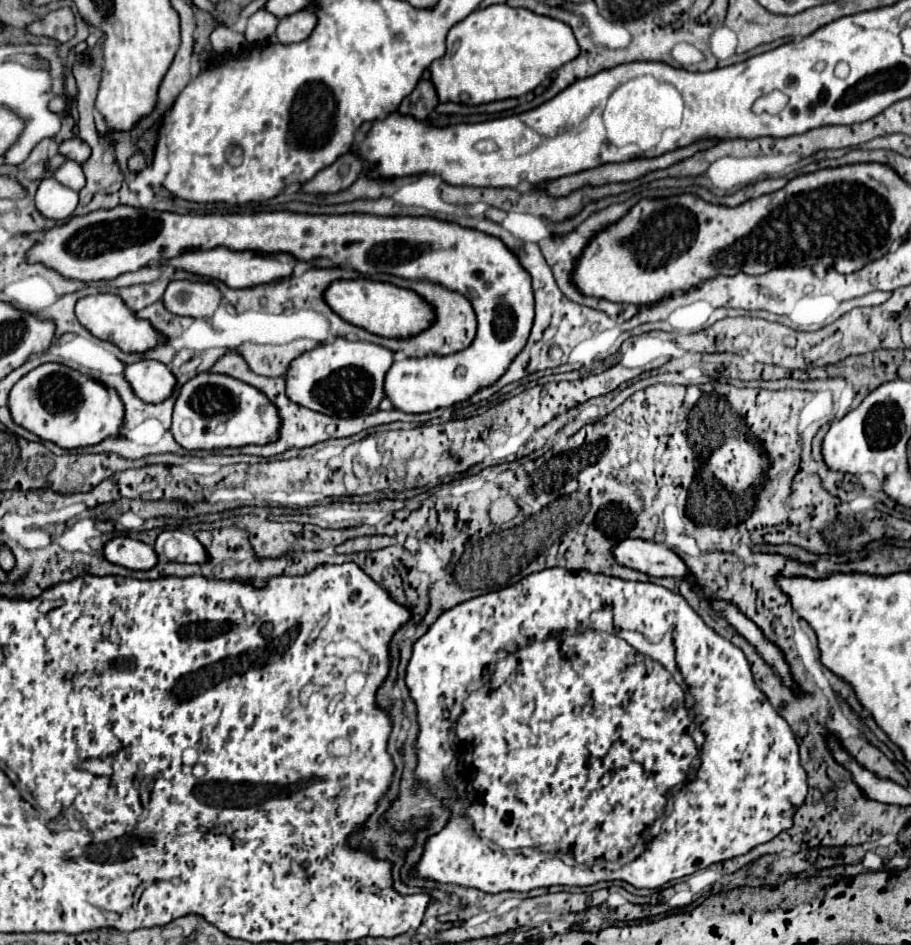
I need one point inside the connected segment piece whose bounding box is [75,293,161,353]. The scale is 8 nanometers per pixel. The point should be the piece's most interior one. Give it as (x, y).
(105, 315)

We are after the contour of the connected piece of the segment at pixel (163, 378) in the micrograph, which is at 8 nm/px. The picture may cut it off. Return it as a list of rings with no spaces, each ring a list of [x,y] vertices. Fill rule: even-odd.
[[[141,359],[137,363],[125,365],[123,377],[129,385],[133,385],[135,395],[145,403],[165,401],[175,387],[175,377],[169,367],[153,359]]]

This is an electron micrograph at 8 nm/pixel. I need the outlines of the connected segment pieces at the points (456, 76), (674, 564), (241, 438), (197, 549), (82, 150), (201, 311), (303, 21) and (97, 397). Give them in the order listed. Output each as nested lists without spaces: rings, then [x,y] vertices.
[[[491,5],[475,9],[447,35],[447,53],[429,65],[439,101],[481,105],[533,91],[549,73],[573,61],[579,45],[569,25],[529,9]]]
[[[625,539],[613,549],[613,555],[621,565],[643,571],[651,577],[673,577],[687,581],[687,565],[665,545],[643,539]]]
[[[207,371],[179,389],[170,431],[175,441],[189,451],[225,449],[271,443],[277,439],[279,423],[275,405],[261,391],[229,375]]]
[[[161,531],[153,545],[159,561],[177,561],[177,563],[205,563],[209,555],[197,537],[189,531]]]
[[[73,137],[73,139],[67,139],[59,145],[59,153],[71,161],[85,163],[91,155],[91,147],[85,141],[81,141],[79,137]]]
[[[171,281],[163,295],[165,307],[175,315],[211,317],[221,303],[221,293],[213,283]]]
[[[303,9],[299,13],[279,19],[275,37],[279,43],[297,43],[297,41],[307,39],[311,35],[311,31],[315,29],[315,25],[317,25],[315,13],[309,9]]]
[[[45,363],[35,367],[33,371],[29,371],[27,375],[23,375],[11,389],[9,393],[9,403],[7,403],[11,417],[17,425],[25,427],[27,431],[35,433],[41,439],[53,441],[55,445],[63,447],[63,449],[75,449],[75,447],[87,447],[87,445],[95,445],[99,441],[103,441],[105,437],[111,435],[119,435],[119,427],[123,423],[123,403],[117,395],[115,389],[103,387],[101,383],[97,383],[95,379],[59,365],[59,363]]]

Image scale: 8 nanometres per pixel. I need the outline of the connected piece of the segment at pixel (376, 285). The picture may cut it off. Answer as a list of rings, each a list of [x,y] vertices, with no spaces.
[[[369,279],[335,281],[325,291],[325,299],[341,319],[381,337],[411,337],[427,329],[435,321],[435,311],[427,301],[423,301],[417,293],[409,289],[399,289],[391,283]]]

